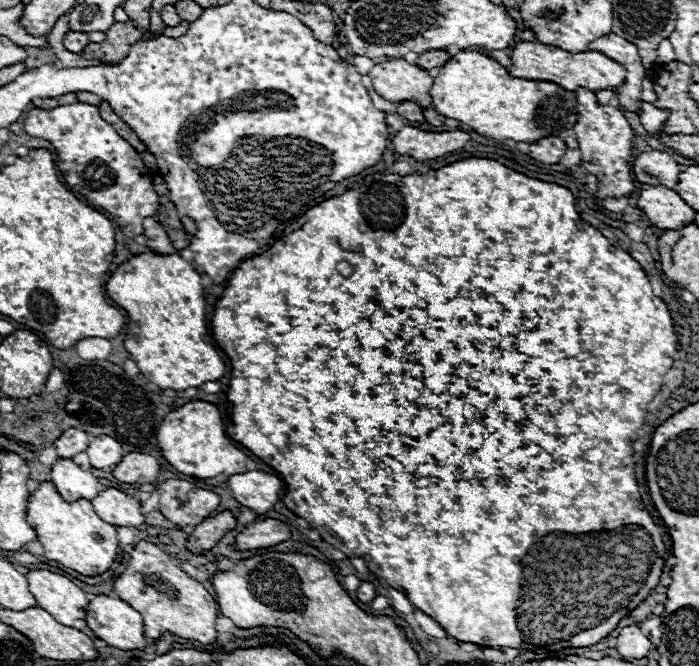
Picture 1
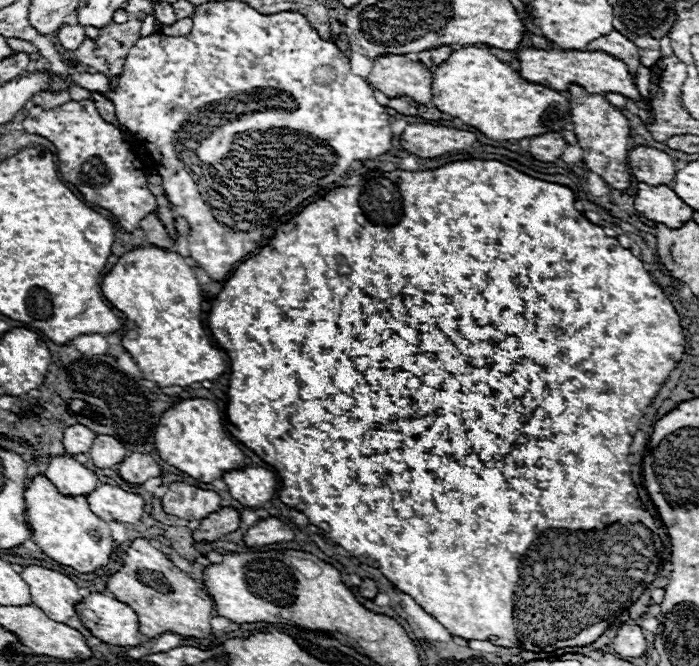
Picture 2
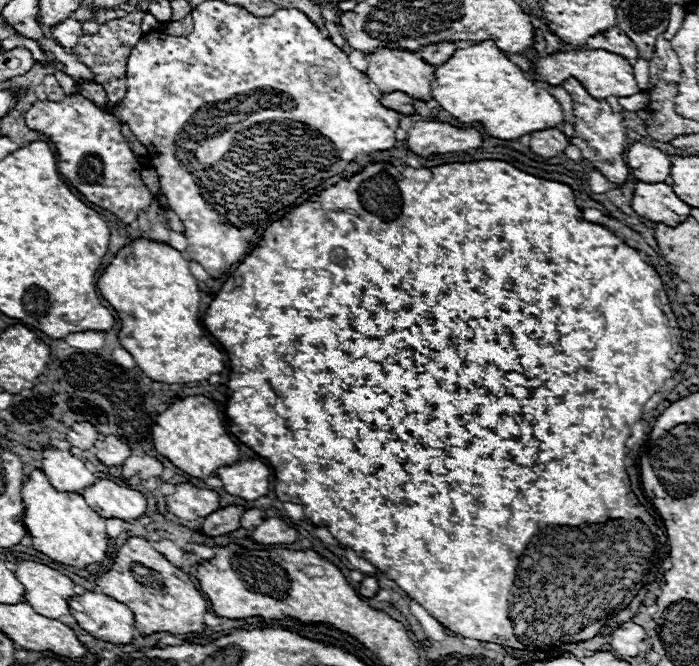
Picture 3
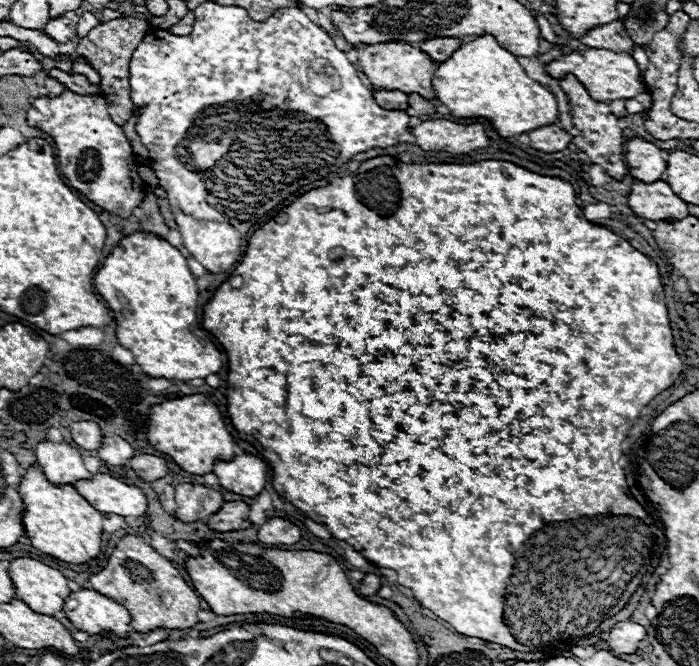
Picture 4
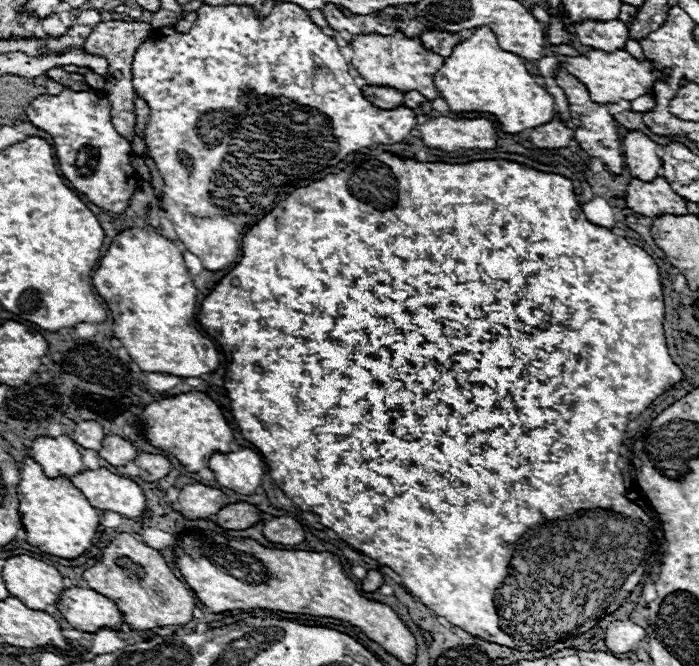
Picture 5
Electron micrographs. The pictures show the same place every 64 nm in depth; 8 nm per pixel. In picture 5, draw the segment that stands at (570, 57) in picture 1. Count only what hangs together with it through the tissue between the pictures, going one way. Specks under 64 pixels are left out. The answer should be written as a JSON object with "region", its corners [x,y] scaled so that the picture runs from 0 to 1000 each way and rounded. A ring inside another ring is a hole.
{"region":[[[844,75],[830,84],[810,84],[807,93],[798,99],[810,102],[815,111],[821,111],[844,138],[844,147],[858,156],[876,156],[884,150],[907,150],[918,141],[930,141],[938,117],[944,117],[941,108],[933,108],[930,90],[910,90],[893,75],[881,78],[864,78],[864,75]]]}

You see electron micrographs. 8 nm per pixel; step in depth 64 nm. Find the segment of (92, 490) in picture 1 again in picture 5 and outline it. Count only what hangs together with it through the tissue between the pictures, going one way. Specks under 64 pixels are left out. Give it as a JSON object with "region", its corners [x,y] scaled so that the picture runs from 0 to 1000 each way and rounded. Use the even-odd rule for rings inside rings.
{"region":[[[94,652],[83,658],[72,655],[52,658],[46,667],[46,688],[60,700],[69,718],[83,718],[83,715],[100,718],[120,706],[112,670]]]}

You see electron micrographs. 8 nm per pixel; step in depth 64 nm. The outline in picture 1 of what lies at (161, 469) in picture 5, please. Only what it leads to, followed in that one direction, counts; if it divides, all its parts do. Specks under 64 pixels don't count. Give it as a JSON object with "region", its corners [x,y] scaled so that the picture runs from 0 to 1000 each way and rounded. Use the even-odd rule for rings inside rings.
{"region":[[[186,679],[160,703],[160,712],[180,727],[215,727],[223,724],[229,712],[229,697],[212,682]]]}

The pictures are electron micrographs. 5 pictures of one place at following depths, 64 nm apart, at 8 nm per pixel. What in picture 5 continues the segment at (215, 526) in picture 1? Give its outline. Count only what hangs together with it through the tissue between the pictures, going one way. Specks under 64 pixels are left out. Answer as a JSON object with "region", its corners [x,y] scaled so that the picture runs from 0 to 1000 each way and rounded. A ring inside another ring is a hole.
{"region":[[[352,754],[323,757],[309,775],[306,784],[320,796],[352,796],[369,784],[366,760]]]}

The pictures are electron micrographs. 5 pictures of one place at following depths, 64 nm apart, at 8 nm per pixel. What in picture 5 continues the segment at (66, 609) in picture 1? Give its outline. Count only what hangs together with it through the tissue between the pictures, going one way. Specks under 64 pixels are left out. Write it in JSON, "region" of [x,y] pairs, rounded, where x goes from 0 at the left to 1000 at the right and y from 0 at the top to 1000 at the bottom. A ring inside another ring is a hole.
{"region":[[[43,835],[11,838],[3,850],[3,868],[17,895],[57,919],[66,919],[69,910],[80,910],[86,889],[94,886],[92,868],[77,850]]]}

